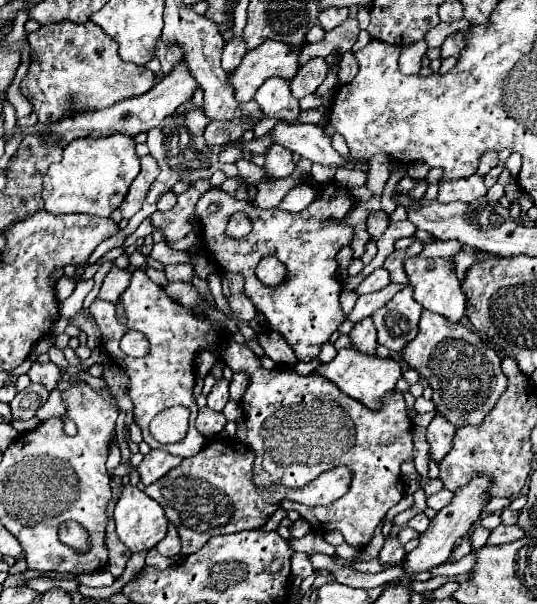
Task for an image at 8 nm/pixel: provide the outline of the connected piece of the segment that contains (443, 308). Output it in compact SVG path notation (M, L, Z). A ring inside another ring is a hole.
M408 258L408 262L404 262L408 280L414 288L414 300L418 304L422 304L426 310L430 312L438 312L444 318L448 318L450 322L460 322L464 318L464 310L466 310L466 298L464 298L464 290L462 284L458 282L454 268L450 264L446 264L442 258L438 260L420 260L420 258Z

